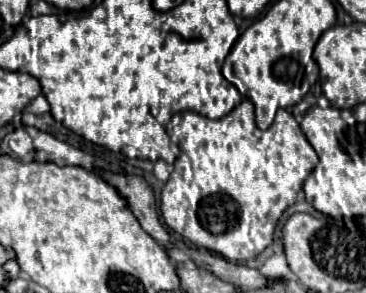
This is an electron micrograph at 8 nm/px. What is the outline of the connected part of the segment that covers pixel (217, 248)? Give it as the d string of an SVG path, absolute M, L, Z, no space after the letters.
M247 98L219 120L205 118L197 112L179 112L171 120L169 136L189 156L193 180L189 188L163 188L161 214L165 224L183 238L191 240L195 246L217 252L233 262L253 260L273 242L277 220L295 202L297 190L303 188L305 178L317 164L315 150L303 136L291 113L279 108L269 130L259 130L255 126L253 104Z

